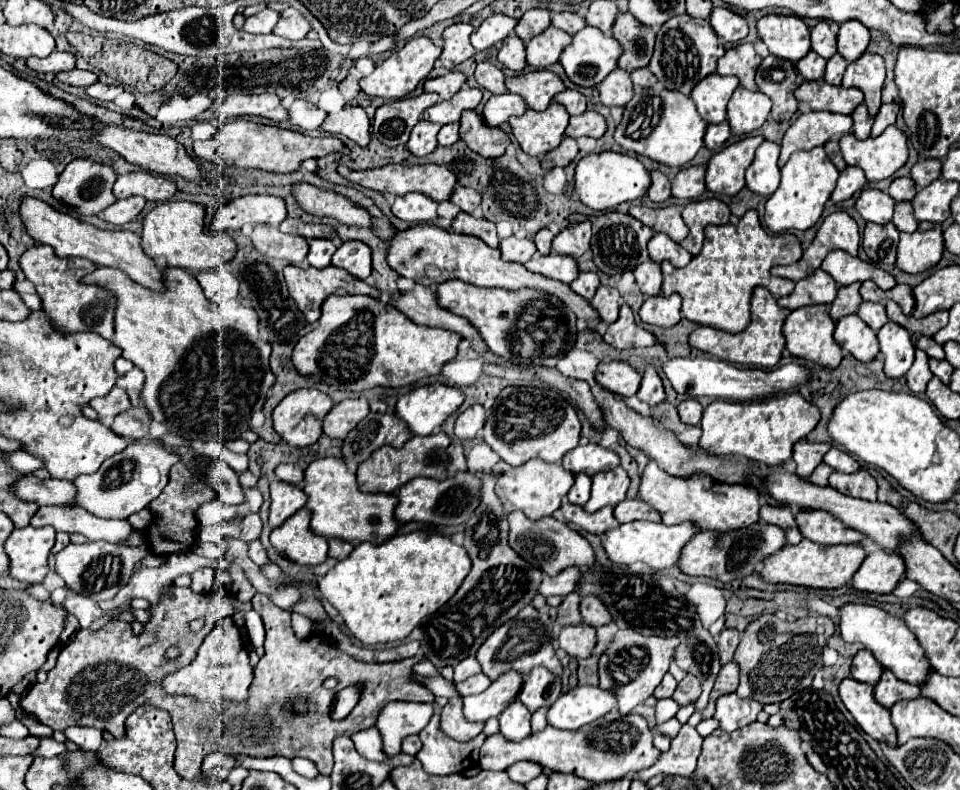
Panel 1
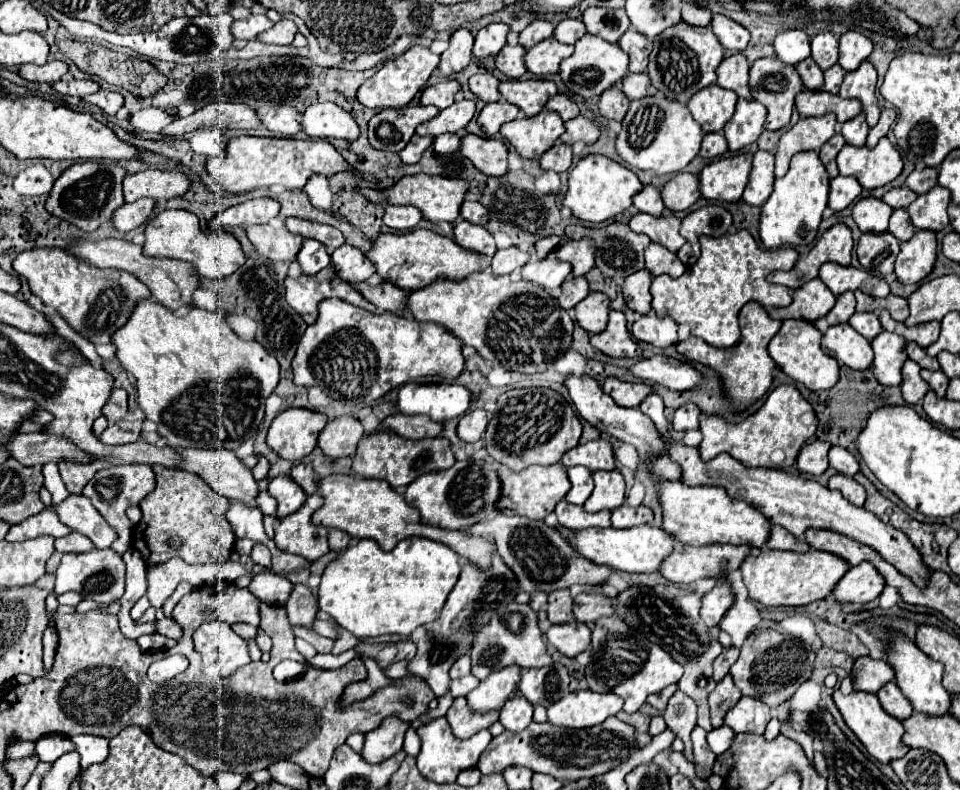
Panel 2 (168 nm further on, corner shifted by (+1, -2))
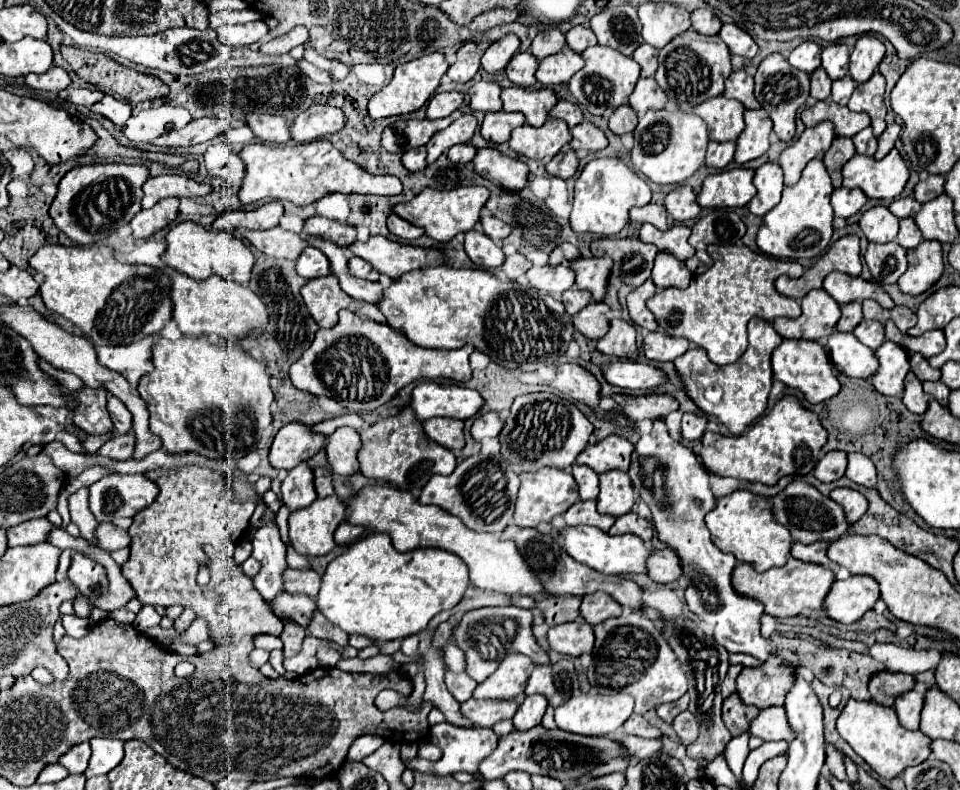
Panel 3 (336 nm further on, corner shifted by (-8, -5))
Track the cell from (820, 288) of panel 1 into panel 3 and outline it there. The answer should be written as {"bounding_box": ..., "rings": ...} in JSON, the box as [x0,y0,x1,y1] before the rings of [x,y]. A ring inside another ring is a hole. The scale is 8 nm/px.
{"bounding_box":[772,289,840,341],"rings":[[[812,289],[802,299],[800,317],[796,319],[778,317],[772,321],[772,325],[784,339],[824,341],[838,319],[840,319],[840,305],[824,289]]]}

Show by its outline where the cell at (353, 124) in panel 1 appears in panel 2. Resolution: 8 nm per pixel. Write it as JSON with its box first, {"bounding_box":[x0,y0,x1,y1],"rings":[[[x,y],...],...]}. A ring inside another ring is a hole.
{"bounding_box":[301,102,359,140],"rings":[[[333,102],[307,106],[301,114],[301,130],[305,134],[321,134],[311,138],[355,140],[359,136],[359,126],[353,116]]]}

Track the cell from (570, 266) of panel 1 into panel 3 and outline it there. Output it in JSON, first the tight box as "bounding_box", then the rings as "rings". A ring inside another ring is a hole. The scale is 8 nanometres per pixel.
{"bounding_box":[526,263,574,295],"rings":[[[568,263],[532,267],[526,277],[530,279],[532,287],[550,295],[560,295],[574,285],[574,271],[568,267]]]}

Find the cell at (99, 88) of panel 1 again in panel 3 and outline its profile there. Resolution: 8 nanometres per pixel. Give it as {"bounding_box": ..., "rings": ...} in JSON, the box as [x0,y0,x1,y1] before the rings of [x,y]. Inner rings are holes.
{"bounding_box":[90,95,132,127],"rings":[[[104,95],[104,99],[98,101],[98,103],[94,103],[94,105],[90,107],[90,111],[108,117],[116,127],[124,127],[124,123],[126,123],[128,117],[130,117],[132,107],[130,107],[130,103],[126,103],[126,101],[122,101],[122,99],[116,99],[116,97],[112,97],[112,95]]]}

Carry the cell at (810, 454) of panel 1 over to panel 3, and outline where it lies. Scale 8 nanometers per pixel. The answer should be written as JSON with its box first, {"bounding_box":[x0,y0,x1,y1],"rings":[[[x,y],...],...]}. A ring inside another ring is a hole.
{"bounding_box":[814,451,846,483],"rings":[[[828,451],[814,467],[814,475],[822,483],[830,483],[840,479],[844,475],[844,469],[846,469],[846,451]]]}

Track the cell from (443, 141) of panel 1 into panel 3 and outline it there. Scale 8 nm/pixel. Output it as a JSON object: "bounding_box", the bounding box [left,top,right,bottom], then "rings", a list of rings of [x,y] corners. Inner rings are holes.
{"bounding_box":[448,143,476,163],"rings":[[[470,143],[454,145],[454,147],[448,149],[448,159],[452,163],[468,163],[468,161],[474,159],[474,155],[476,155],[476,147],[470,145]]]}

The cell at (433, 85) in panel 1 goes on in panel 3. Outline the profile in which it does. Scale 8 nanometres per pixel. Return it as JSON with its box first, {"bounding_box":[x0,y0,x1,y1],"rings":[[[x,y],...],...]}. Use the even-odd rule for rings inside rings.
{"bounding_box":[426,91,464,119],"rings":[[[446,91],[446,93],[436,93],[428,107],[426,107],[426,117],[428,119],[440,119],[440,117],[446,117],[450,113],[454,113],[456,109],[460,109],[464,101],[464,95],[458,93],[458,91]]]}

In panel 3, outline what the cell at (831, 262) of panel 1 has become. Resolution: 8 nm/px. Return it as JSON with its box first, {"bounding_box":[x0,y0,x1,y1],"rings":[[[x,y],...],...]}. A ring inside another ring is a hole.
{"bounding_box":[824,271,894,309],"rings":[[[832,271],[824,279],[824,289],[834,297],[834,301],[842,303],[852,303],[852,301],[864,301],[864,299],[874,299],[882,307],[890,309],[894,307],[892,297],[882,289],[882,285],[864,281],[862,277],[852,277],[840,271]]]}

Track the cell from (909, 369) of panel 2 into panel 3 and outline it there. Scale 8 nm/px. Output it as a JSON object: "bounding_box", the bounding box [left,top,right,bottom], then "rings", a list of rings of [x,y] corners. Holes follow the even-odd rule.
{"bounding_box":[904,371,928,415],"rings":[[[910,371],[906,375],[906,381],[904,381],[904,405],[912,411],[912,413],[918,413],[918,415],[924,415],[926,409],[928,409],[928,393],[924,393],[922,389],[922,381]]]}

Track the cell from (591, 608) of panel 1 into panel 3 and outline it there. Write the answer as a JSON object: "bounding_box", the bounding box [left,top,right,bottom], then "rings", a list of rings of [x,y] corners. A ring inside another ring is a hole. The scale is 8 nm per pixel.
{"bounding_box":[580,593,622,625],"rings":[[[590,593],[590,595],[582,597],[580,615],[590,625],[598,625],[610,617],[622,615],[622,605],[618,601],[614,601],[608,593]]]}

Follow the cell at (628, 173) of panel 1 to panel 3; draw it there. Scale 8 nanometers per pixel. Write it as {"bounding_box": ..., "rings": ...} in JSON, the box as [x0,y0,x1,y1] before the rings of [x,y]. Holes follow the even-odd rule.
{"bounding_box":[570,159,650,237],"rings":[[[594,159],[590,161],[580,177],[576,179],[574,203],[570,213],[570,225],[576,233],[598,233],[602,237],[616,235],[630,221],[628,211],[632,207],[642,207],[650,203],[650,187],[632,169],[628,169],[620,159]]]}

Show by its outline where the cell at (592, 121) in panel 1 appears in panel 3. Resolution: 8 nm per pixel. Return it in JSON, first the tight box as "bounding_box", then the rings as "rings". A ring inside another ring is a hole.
{"bounding_box":[570,121,608,151],"rings":[[[582,121],[580,125],[572,127],[572,141],[570,147],[576,149],[588,149],[588,151],[600,151],[608,145],[606,135],[602,133],[602,129],[598,129],[594,123]]]}

